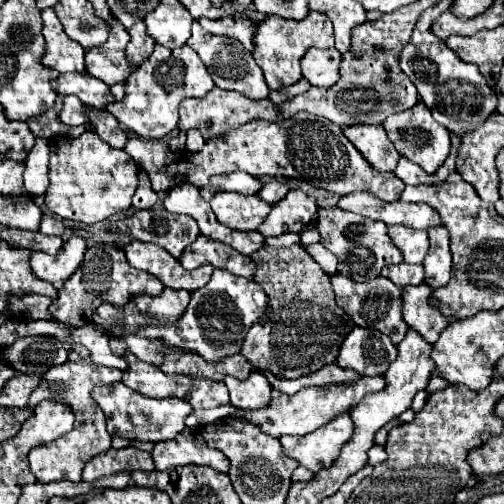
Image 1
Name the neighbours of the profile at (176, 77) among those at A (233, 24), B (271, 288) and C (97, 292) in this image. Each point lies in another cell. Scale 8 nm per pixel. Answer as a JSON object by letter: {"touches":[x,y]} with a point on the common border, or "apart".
{"A":"apart","B":"apart","C":"apart"}

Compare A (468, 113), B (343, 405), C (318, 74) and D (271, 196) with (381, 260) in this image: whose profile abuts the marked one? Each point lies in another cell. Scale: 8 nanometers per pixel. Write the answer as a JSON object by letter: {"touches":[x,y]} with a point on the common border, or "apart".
{"A":"apart","B":"apart","C":"apart","D":"apart"}

